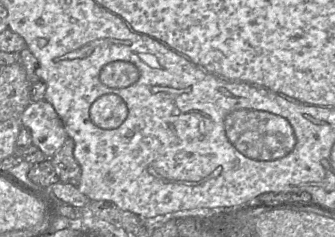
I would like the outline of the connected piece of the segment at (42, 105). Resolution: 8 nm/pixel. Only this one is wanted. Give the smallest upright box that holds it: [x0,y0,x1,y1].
[20,101,68,158]

